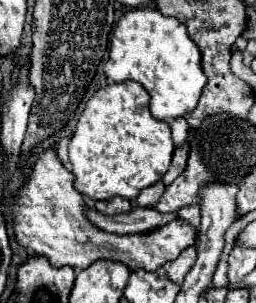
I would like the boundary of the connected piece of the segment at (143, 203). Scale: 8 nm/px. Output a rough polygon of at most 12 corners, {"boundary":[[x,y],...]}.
{"boundary":[[162,181],[146,187],[138,195],[140,207],[152,207],[162,193]]}

